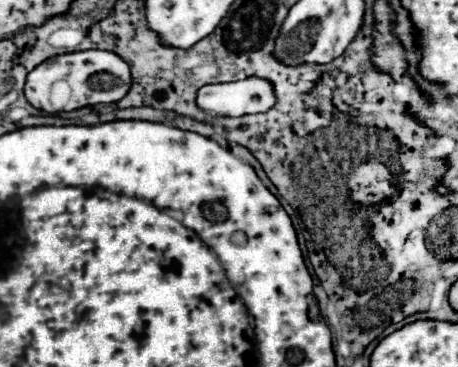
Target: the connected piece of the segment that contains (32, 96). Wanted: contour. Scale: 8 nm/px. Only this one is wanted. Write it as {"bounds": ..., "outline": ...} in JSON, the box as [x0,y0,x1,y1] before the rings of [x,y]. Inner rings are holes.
{"bounds":[24,50,132,114],"outline":[[[84,50],[84,52],[54,56],[36,66],[28,74],[24,94],[34,108],[44,110],[48,114],[56,114],[84,106],[118,102],[128,94],[130,86],[132,86],[130,68],[124,60],[120,60],[120,56],[104,50]]]}

